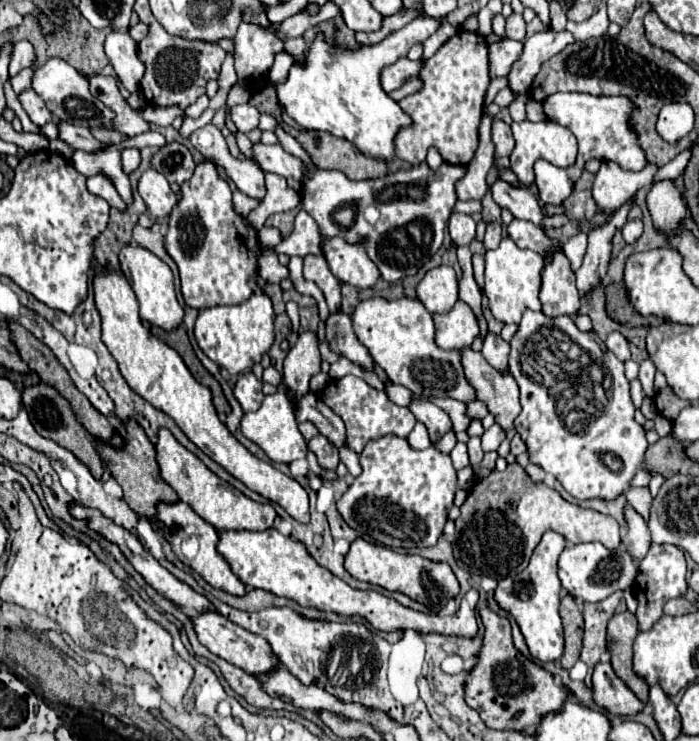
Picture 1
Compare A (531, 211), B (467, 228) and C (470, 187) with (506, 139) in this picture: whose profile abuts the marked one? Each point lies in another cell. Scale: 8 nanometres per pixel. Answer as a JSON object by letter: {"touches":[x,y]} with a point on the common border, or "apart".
{"A":"apart","B":"apart","C":{"touches":[492,139]}}

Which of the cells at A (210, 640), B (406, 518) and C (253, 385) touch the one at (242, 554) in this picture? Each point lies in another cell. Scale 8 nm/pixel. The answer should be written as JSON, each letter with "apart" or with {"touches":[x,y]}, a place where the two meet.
{"A":"apart","B":"apart","C":"apart"}

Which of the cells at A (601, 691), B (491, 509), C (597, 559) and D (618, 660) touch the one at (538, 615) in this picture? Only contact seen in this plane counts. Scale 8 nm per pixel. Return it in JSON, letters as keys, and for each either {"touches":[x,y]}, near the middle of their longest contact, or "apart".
{"A":"apart","B":{"touches":[533,550]},"C":{"touches":[557,567]},"D":"apart"}

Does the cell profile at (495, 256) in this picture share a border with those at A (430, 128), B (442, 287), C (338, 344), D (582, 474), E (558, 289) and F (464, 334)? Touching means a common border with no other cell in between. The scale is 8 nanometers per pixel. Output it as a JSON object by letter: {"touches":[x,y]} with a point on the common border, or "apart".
{"A":"apart","B":"apart","C":"apart","D":{"touches":[525,310]},"E":{"touches":[540,287]},"F":"apart"}

